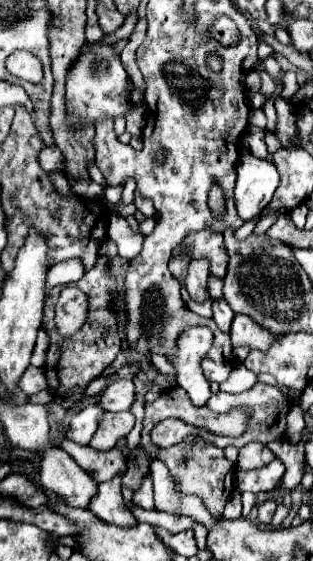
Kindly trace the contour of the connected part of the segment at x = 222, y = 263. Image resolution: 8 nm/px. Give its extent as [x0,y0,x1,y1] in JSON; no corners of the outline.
[173,229,228,279]

